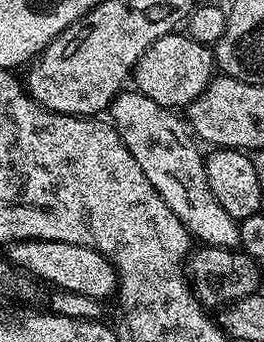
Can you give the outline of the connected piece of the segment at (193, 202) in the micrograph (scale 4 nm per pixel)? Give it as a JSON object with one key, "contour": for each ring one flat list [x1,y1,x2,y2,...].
{"contour":[[124,88,116,94,109,107,110,114,112,118,110,121,113,123,115,131,121,136,125,148,129,148,133,160,137,160,137,164,141,164,141,172,145,172,149,184,153,184,153,188,157,188,161,200,165,200,165,204,169,204,173,216,177,216,181,220,181,224,185,224,192,239,205,246,238,247,238,221,231,218,229,212,225,212,225,208,221,208,221,204,217,204,217,196,213,196,213,192,209,188,204,151,199,151,200,143,193,137,188,123,180,115,179,119,175,110,167,110,161,104,153,104,153,100,149,100,149,96,139,93,134,88]]}

